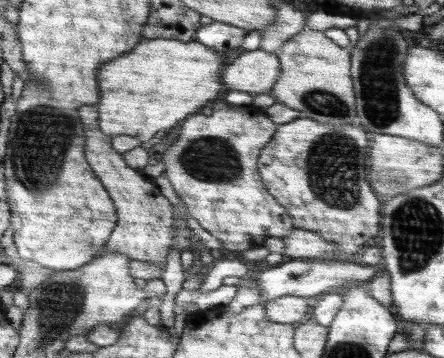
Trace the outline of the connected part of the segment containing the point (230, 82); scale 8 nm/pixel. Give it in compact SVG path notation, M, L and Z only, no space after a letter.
M261 49L243 50L241 55L225 65L225 71L221 71L221 82L229 91L241 90L256 95L269 93L280 76L280 58L276 53Z

